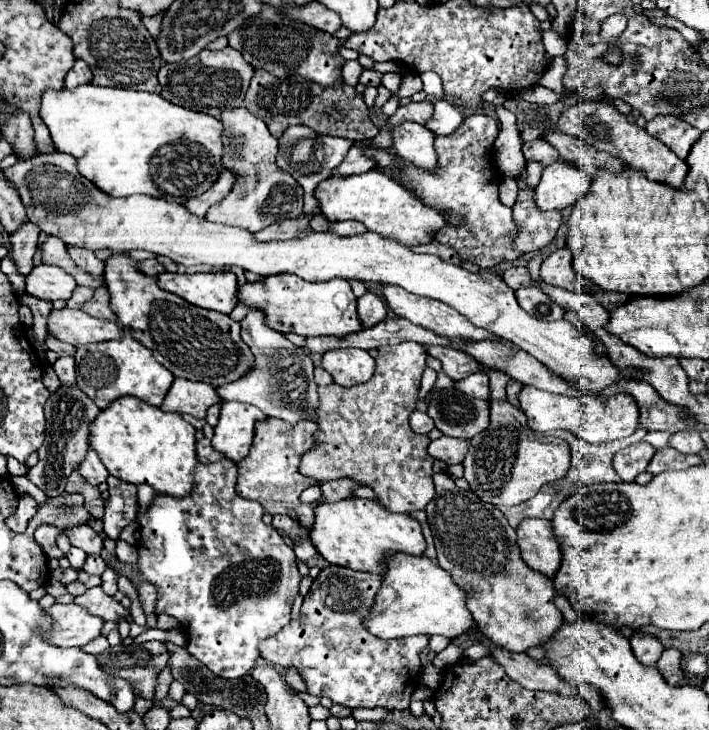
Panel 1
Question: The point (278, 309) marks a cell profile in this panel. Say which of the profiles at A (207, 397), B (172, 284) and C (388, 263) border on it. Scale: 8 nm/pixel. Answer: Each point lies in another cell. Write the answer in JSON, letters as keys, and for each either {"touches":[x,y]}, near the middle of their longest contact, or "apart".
{"A":"apart","B":{"touches":[236,294]},"C":{"touches":[306,279]}}

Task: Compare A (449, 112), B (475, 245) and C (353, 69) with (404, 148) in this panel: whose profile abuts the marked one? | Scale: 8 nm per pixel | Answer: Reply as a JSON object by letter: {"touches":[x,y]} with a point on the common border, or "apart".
{"A":{"touches":[430,130]},"B":{"touches":[416,164]},"C":"apart"}

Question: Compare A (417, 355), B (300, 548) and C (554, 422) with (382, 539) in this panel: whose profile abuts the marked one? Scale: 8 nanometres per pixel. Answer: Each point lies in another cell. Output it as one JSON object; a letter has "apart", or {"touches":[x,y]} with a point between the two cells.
{"A":{"touches":[389,510]},"B":{"touches":[312,544]},"C":"apart"}

